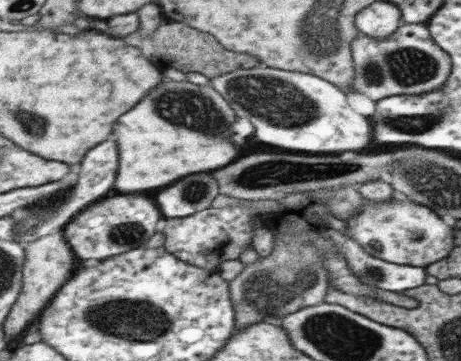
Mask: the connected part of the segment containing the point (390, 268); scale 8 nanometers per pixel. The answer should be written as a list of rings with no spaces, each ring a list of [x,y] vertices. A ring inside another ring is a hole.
[[[328,228],[325,234],[339,248],[343,260],[347,261],[347,266],[359,278],[359,282],[387,291],[413,289],[425,283],[426,270],[423,267],[397,265],[395,262],[376,258],[368,254],[351,237],[348,238],[335,229]]]

